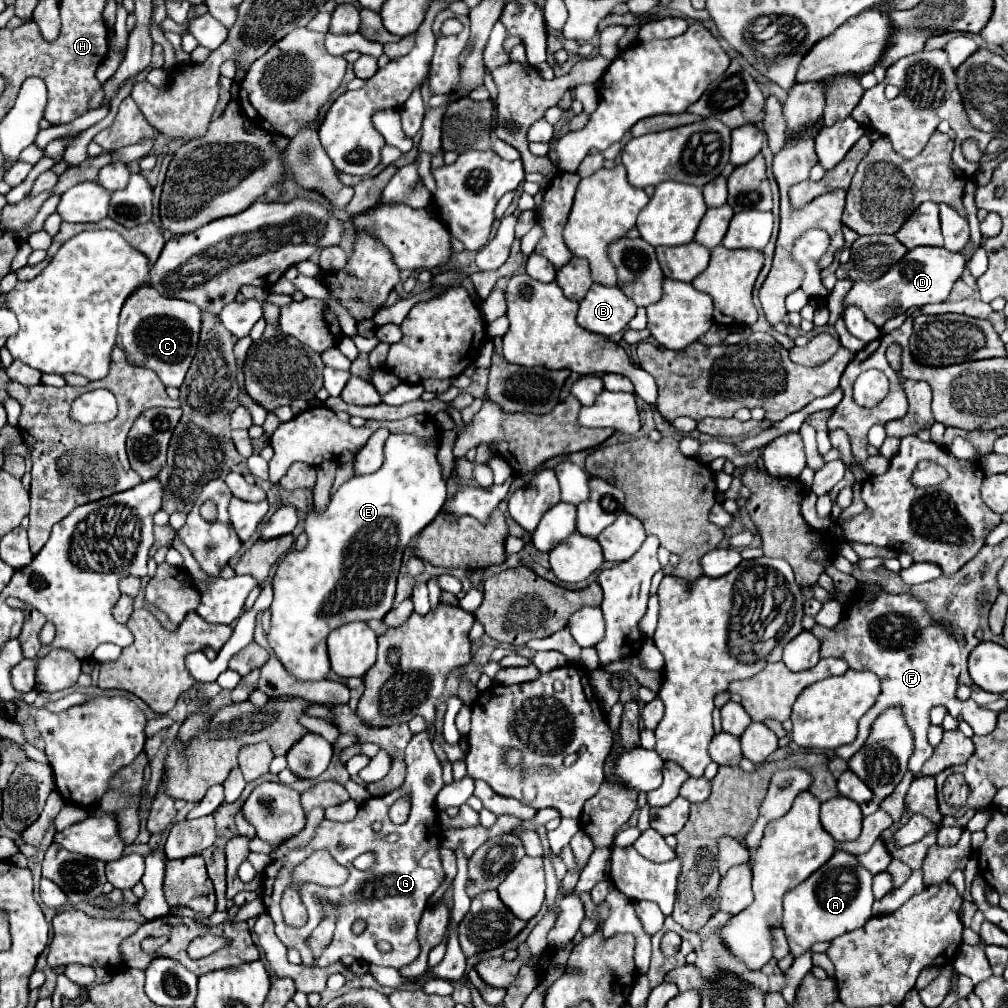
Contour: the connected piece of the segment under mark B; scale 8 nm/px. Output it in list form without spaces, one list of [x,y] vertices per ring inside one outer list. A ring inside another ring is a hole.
[[[593,284],[587,296],[579,302],[577,324],[589,332],[613,336],[621,332],[635,314],[635,302],[627,300],[617,286]]]

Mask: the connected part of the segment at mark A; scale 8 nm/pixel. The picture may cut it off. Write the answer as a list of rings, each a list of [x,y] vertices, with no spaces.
[[[835,852],[829,862],[825,862],[811,878],[789,890],[783,898],[783,922],[789,948],[793,956],[807,952],[815,942],[831,942],[833,938],[861,928],[873,914],[873,892],[871,892],[873,876],[859,868],[855,856],[845,852]]]

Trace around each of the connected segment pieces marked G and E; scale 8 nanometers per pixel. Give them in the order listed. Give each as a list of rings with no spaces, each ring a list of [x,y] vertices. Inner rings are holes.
[[[427,732],[415,734],[411,738],[411,742],[405,748],[405,782],[401,788],[393,790],[387,796],[379,796],[379,798],[369,798],[359,806],[357,816],[351,822],[331,822],[327,818],[323,818],[315,830],[315,836],[309,840],[309,844],[301,846],[301,848],[293,848],[289,850],[281,860],[273,860],[267,868],[265,868],[265,878],[263,878],[263,904],[267,908],[267,914],[273,918],[275,922],[275,934],[277,938],[287,946],[287,948],[295,948],[301,958],[303,964],[307,966],[329,966],[337,960],[341,960],[343,956],[355,956],[357,960],[363,960],[367,964],[377,964],[377,966],[391,966],[401,970],[403,966],[411,964],[417,956],[417,924],[421,920],[421,914],[431,898],[431,894],[441,886],[443,882],[443,866],[441,866],[441,858],[439,858],[439,846],[441,846],[441,828],[439,824],[435,824],[437,816],[435,816],[435,798],[439,794],[439,790],[443,788],[443,780],[441,780],[441,764],[433,752],[431,740]],[[411,794],[411,814],[409,820],[401,826],[393,824],[387,816],[389,806],[405,796]],[[373,822],[381,822],[381,830],[375,832],[373,830]],[[389,834],[397,834],[399,840],[397,842],[389,842],[387,836]],[[325,848],[333,854],[333,858],[345,866],[349,870],[349,878],[343,886],[335,886],[335,888],[325,888],[325,886],[305,886],[301,888],[301,900],[309,912],[309,922],[303,928],[289,928],[283,922],[283,914],[279,908],[279,900],[283,896],[285,886],[289,884],[291,872],[293,868],[303,862],[311,852]],[[363,852],[373,852],[375,854],[375,864],[369,870],[357,870],[353,866],[353,860],[363,854]],[[321,902],[335,902],[339,906],[337,910],[337,922],[335,922],[335,938],[333,942],[327,946],[325,954],[321,958],[313,958],[309,948],[305,946],[305,940],[309,938],[309,934],[319,926],[319,922],[323,920],[323,908]],[[363,918],[367,922],[367,930],[361,936],[355,936],[351,932],[351,924]],[[401,920],[403,928],[401,930],[391,930],[393,922]],[[377,940],[387,940],[393,948],[391,952],[383,954],[377,950],[375,942]]]
[[[391,434],[385,442],[385,460],[375,474],[353,476],[329,500],[323,512],[315,510],[313,498],[305,518],[307,546],[303,552],[287,552],[273,578],[275,598],[271,604],[269,646],[297,680],[323,680],[329,666],[327,634],[347,622],[383,620],[395,598],[395,582],[401,568],[401,556],[407,544],[439,514],[447,498],[447,480],[437,460],[439,440],[421,440],[411,434]]]

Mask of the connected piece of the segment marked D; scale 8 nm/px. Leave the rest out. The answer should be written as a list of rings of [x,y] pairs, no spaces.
[[[929,246],[913,248],[883,276],[871,282],[859,280],[849,292],[849,302],[843,302],[843,310],[847,306],[857,306],[863,310],[869,322],[881,328],[887,322],[887,318],[903,314],[913,306],[925,306],[947,300],[947,294],[951,292],[953,284],[957,282],[965,266],[967,266],[967,258],[959,252],[949,252],[945,248],[929,248]]]

